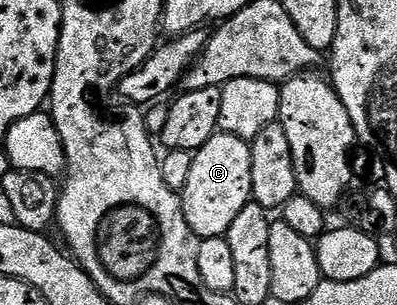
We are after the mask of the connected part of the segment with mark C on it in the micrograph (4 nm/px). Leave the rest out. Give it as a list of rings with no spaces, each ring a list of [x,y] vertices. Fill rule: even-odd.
[[[214,133],[195,152],[187,185],[179,194],[187,225],[196,233],[198,240],[224,237],[231,229],[231,221],[235,221],[243,205],[253,198],[250,144],[234,135]]]

